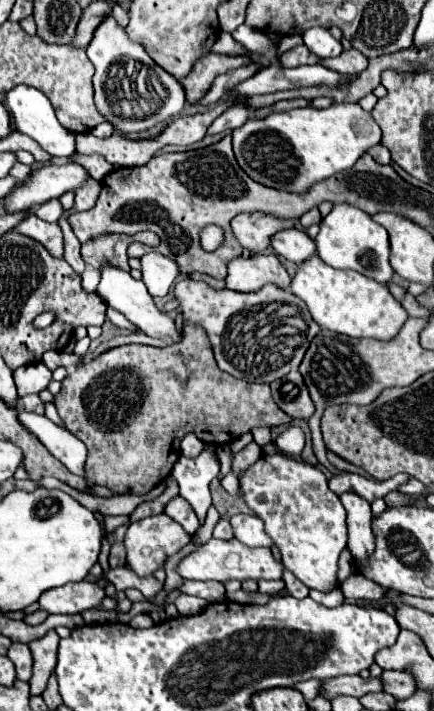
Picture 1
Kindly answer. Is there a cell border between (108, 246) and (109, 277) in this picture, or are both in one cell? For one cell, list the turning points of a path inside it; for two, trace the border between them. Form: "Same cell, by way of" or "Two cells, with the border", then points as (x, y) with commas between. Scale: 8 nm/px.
Two cells, with the border (98, 270), (99, 265), (103, 261), (110, 261), (111, 263), (114, 263), (114, 266), (118, 266), (118, 268), (121, 268), (126, 272), (130, 271)

